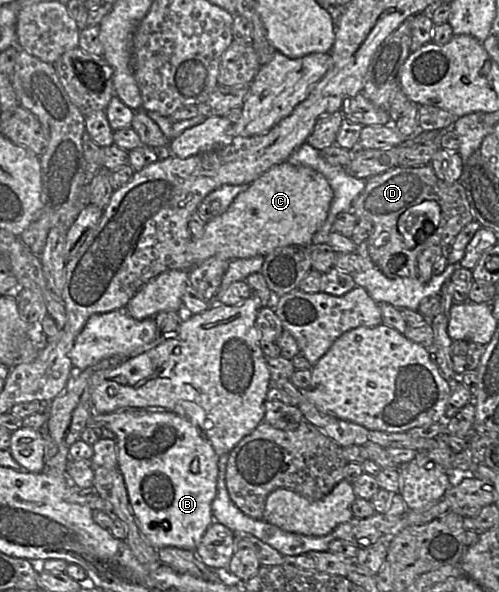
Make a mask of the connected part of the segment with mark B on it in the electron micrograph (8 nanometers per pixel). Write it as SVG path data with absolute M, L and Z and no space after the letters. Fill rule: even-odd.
M125 409L107 414L95 414L93 412L87 422L87 426L109 429L115 434L115 442L117 445L117 469L123 475L131 508L137 519L139 530L147 542L155 549L172 546L194 551L207 528L214 522L211 504L217 494L219 469L219 455L215 452L213 446L204 435L202 428L195 426L190 419L185 416L179 416L174 412L166 410L150 409Z

